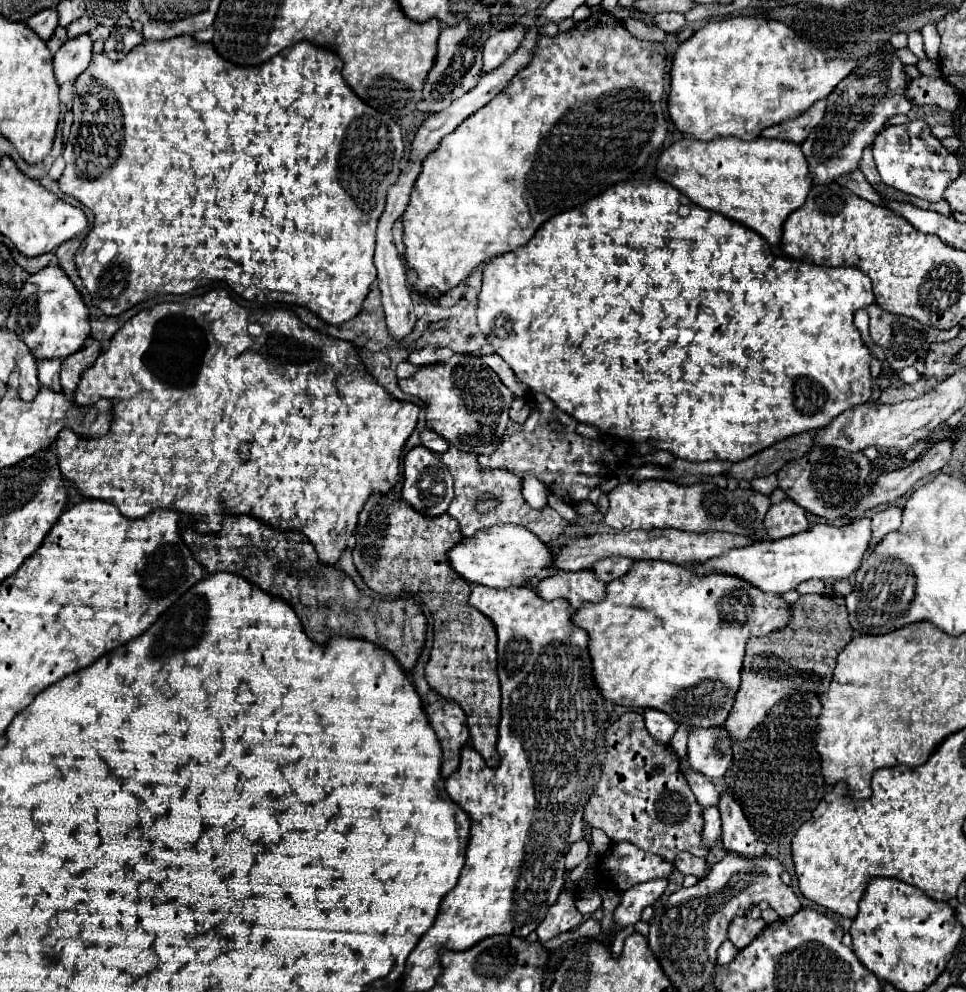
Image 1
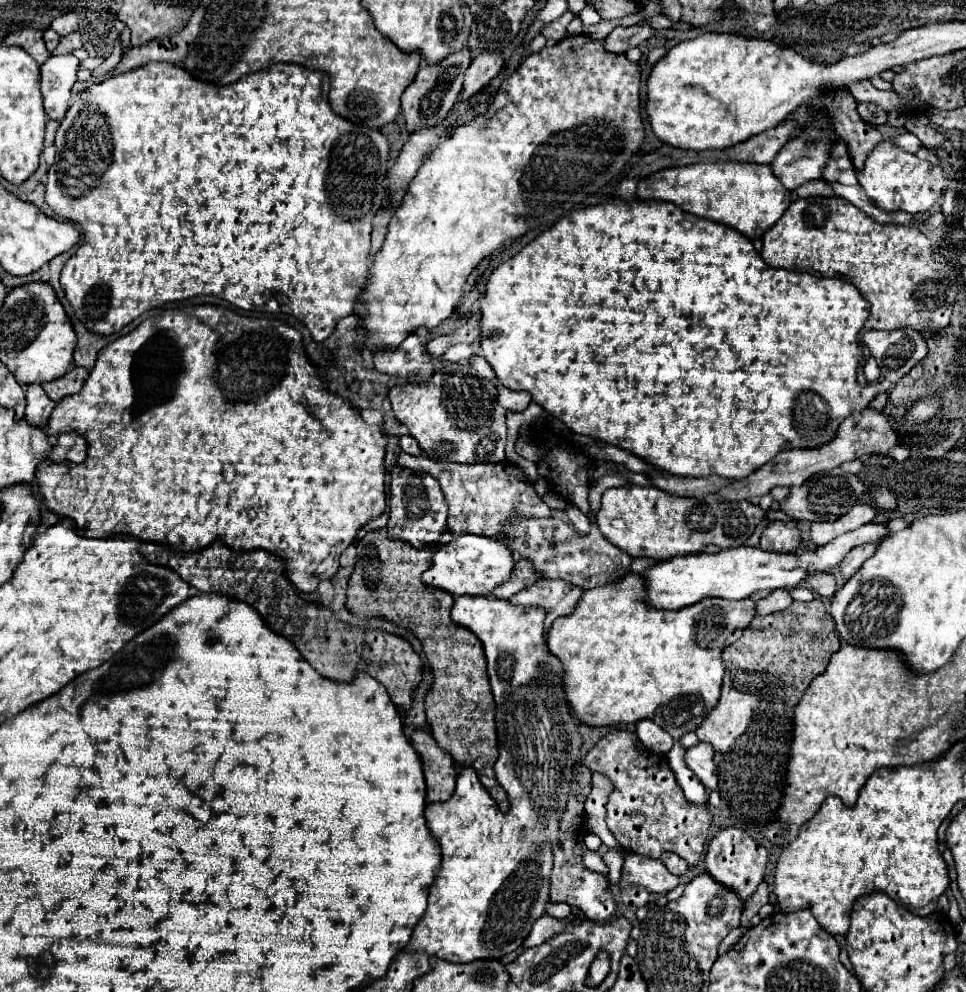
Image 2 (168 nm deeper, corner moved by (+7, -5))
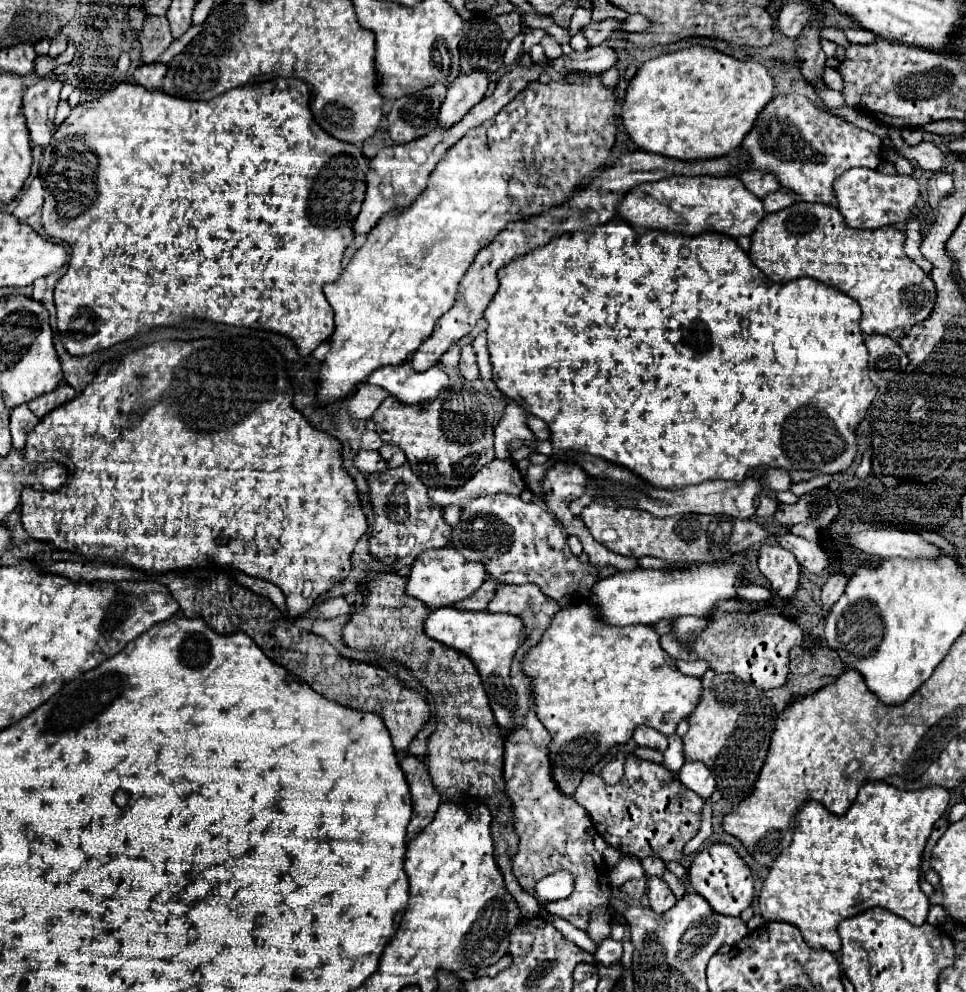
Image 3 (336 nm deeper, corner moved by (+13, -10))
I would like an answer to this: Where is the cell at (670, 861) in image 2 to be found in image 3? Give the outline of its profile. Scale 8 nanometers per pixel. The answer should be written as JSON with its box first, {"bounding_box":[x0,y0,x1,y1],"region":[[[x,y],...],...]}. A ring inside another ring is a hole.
{"bounding_box":[641,858,665,876],"region":[[[645,858],[641,860],[641,866],[645,870],[645,874],[651,874],[651,876],[663,876],[665,874],[665,862],[661,858]]]}

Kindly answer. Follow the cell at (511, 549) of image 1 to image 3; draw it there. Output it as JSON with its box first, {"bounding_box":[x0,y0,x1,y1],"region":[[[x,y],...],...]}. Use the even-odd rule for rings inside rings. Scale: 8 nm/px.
{"bounding_box":[405,544,487,608],"region":[[[449,544],[445,548],[421,552],[421,556],[417,556],[415,564],[411,566],[409,584],[407,584],[405,592],[409,596],[421,600],[429,608],[441,608],[441,606],[453,606],[457,602],[469,598],[471,594],[475,594],[481,588],[481,584],[485,580],[487,580],[485,564],[465,560],[463,554]]]}

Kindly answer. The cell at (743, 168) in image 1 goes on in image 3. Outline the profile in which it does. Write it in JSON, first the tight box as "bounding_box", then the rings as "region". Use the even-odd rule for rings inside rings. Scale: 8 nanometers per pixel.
{"bounding_box":[619,176,765,238],"region":[[[673,176],[639,184],[619,206],[619,216],[637,228],[665,228],[667,232],[721,232],[733,238],[751,236],[765,216],[763,200],[741,184],[737,176]]]}

